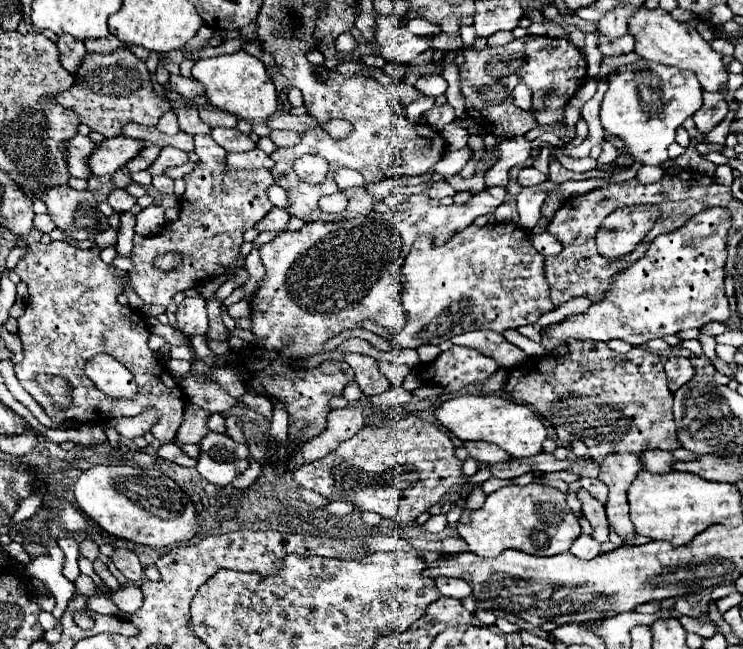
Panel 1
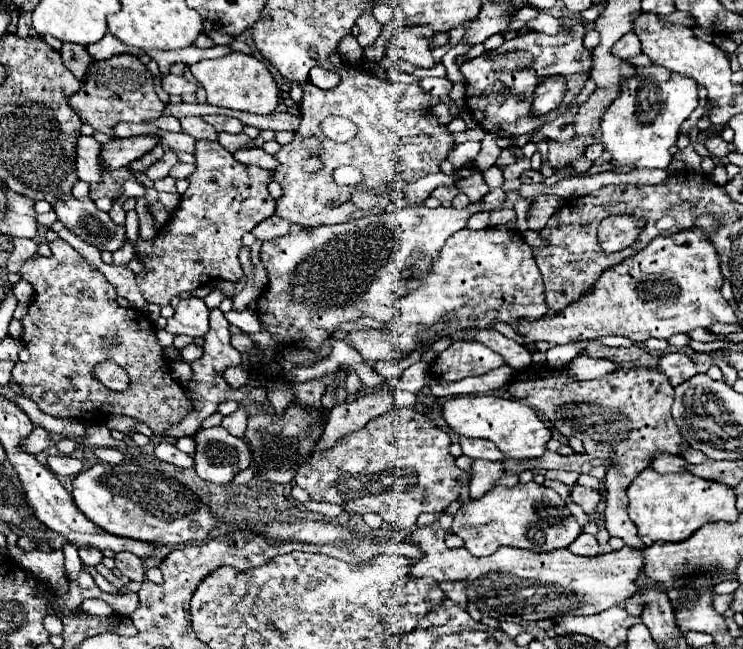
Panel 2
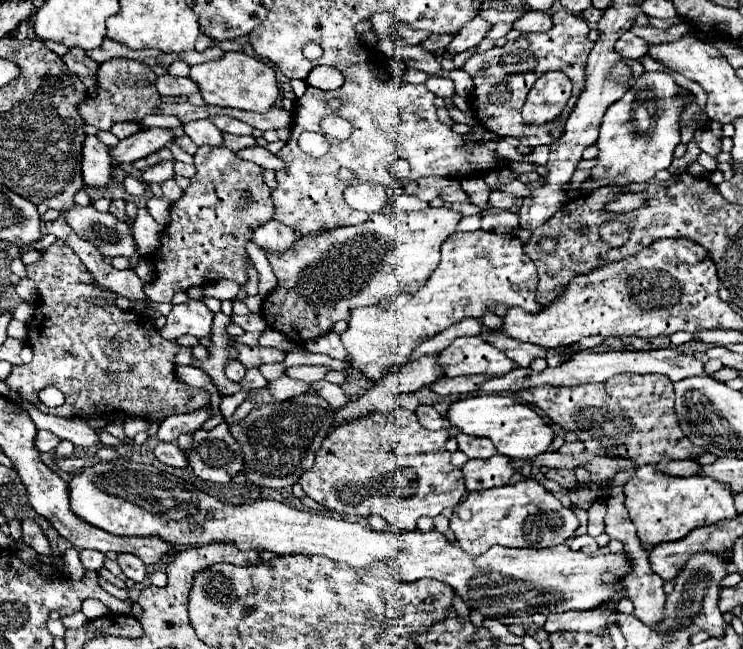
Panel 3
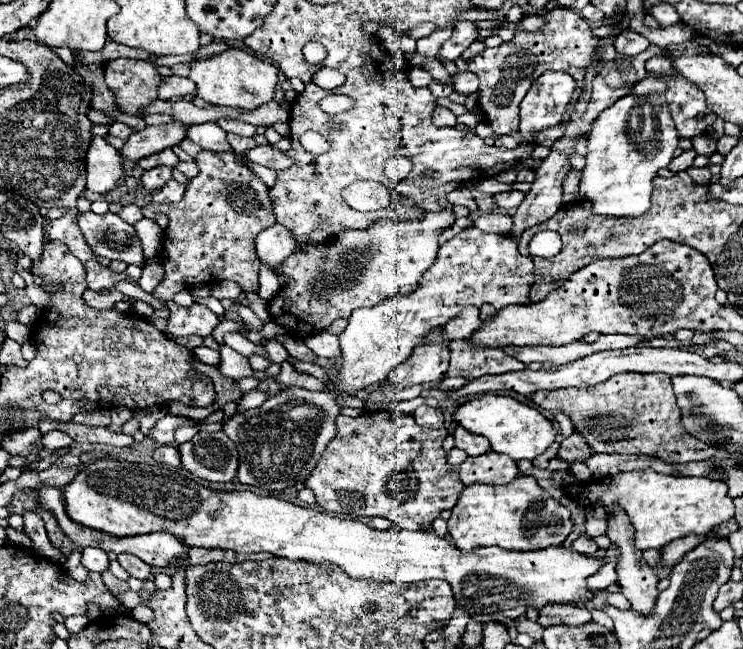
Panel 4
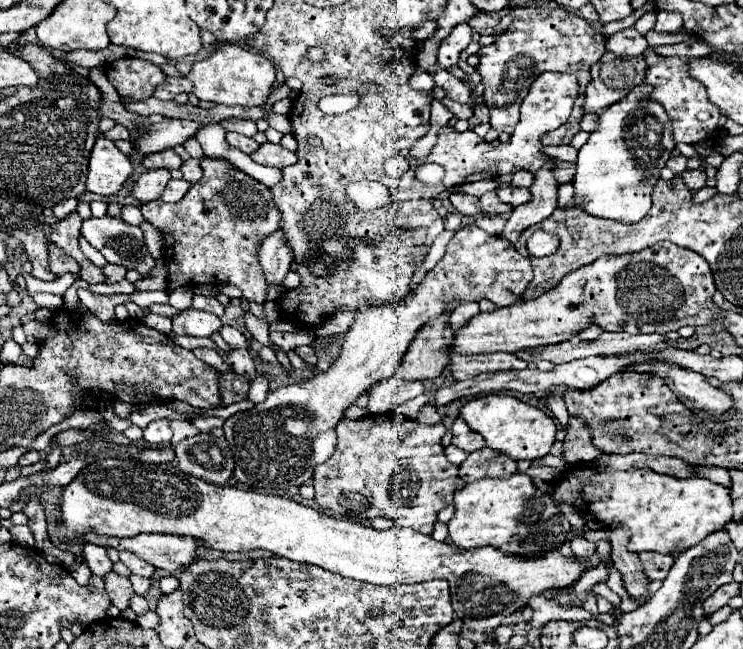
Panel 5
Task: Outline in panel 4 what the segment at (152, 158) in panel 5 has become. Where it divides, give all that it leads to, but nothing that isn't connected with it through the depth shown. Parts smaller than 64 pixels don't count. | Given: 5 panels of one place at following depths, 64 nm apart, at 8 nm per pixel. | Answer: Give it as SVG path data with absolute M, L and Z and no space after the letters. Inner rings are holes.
M162 150L160 154L152 154L148 158L140 158L138 164L144 168L144 170L150 170L150 168L156 168L156 166L170 166L170 168L176 168L178 166L178 156L172 152L172 150Z

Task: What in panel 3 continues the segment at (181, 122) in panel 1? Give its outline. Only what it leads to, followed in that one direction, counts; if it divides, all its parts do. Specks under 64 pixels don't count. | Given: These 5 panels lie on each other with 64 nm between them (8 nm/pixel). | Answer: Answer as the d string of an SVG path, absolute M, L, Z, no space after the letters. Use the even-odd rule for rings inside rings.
M194 120L184 126L184 134L188 134L198 146L224 146L222 132L210 120Z

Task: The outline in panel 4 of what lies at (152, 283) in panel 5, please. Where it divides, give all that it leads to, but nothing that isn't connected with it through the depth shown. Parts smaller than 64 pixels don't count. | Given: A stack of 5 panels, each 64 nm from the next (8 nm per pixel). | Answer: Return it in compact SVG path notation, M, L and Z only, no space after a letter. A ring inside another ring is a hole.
M147 261L142 268L142 276L138 285L147 293L152 291L161 283L164 276L164 269L159 262Z

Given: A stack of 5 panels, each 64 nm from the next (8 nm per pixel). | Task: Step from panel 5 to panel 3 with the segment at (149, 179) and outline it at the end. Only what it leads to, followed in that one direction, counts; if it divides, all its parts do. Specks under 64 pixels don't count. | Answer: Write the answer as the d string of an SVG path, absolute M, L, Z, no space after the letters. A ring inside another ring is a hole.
M160 162L156 166L150 166L148 170L142 172L142 180L146 184L160 184L168 178L174 178L174 162Z

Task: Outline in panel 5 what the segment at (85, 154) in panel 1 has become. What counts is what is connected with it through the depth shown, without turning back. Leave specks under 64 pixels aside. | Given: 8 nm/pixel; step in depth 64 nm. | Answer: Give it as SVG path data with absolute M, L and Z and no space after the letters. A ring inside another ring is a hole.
M98 138L90 154L86 190L100 196L118 194L132 174L132 160L126 154L122 154L112 140Z

